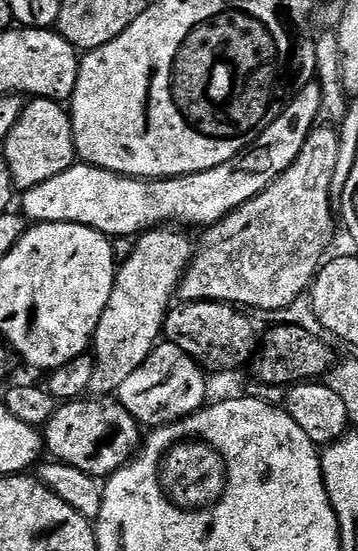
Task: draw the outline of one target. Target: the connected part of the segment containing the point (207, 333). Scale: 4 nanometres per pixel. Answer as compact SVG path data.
M220 300L181 302L165 317L163 336L196 360L202 369L225 372L228 368L239 367L248 358L249 351L251 356L259 344L259 332L257 336L252 322L244 314L240 307L223 304Z

